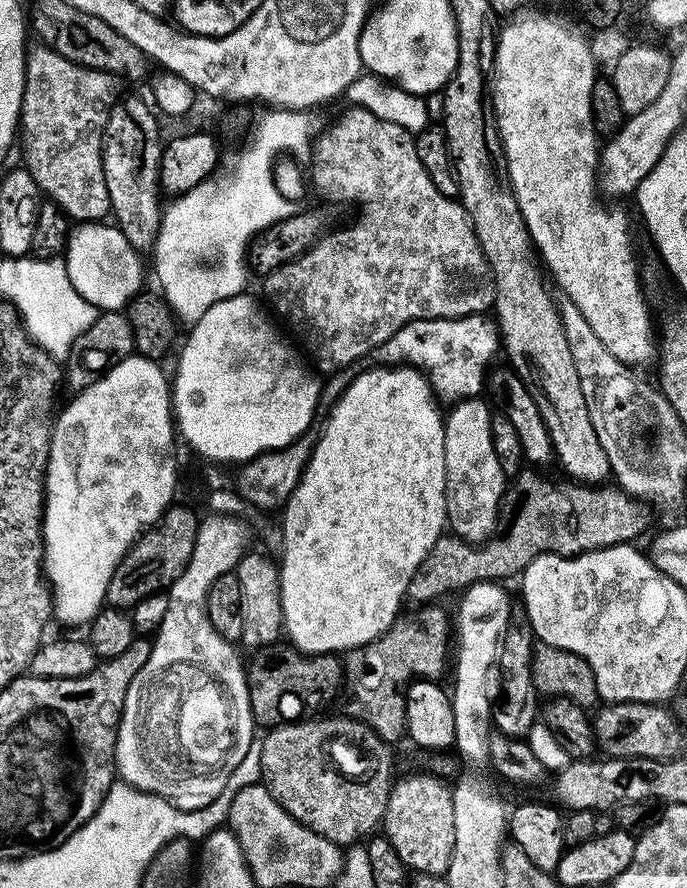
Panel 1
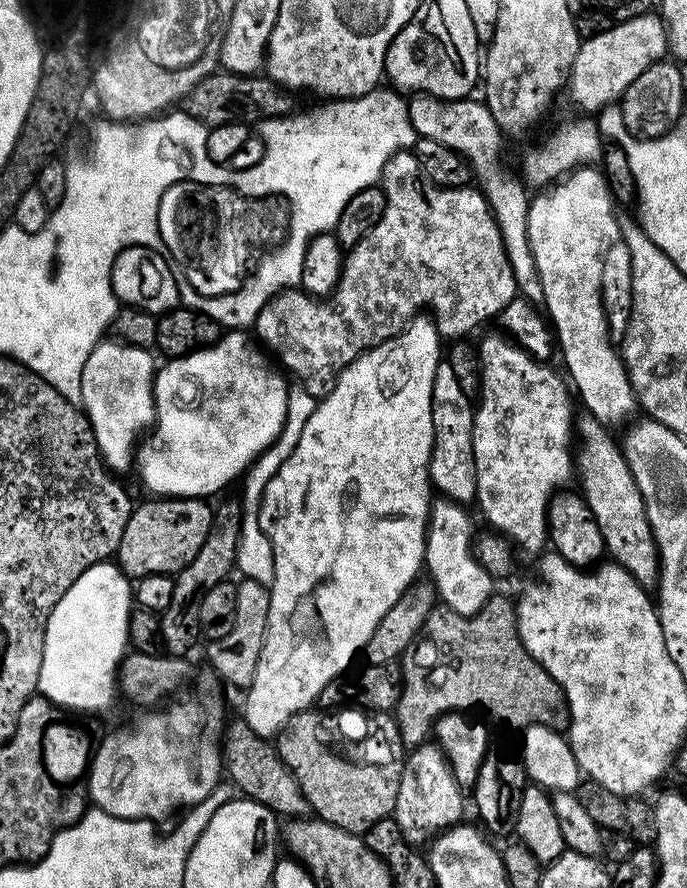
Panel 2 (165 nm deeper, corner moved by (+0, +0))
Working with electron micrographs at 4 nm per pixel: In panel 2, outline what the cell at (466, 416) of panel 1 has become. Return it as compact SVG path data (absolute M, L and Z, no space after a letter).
M442 362L435 371L432 391L431 424L435 447L429 464L429 481L443 497L462 506L468 505L468 502L473 503L476 497L472 448L474 420L475 411L471 399L460 389L452 366Z

